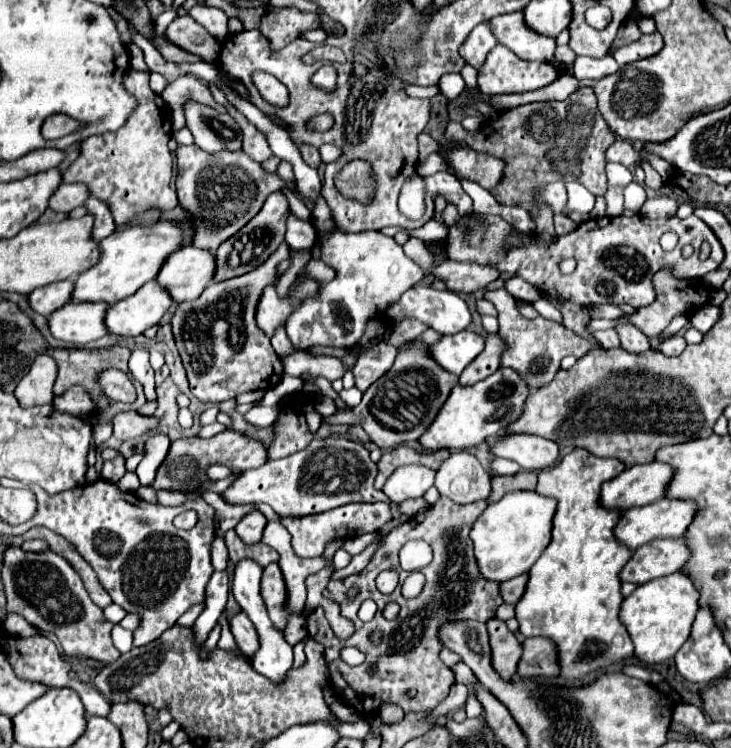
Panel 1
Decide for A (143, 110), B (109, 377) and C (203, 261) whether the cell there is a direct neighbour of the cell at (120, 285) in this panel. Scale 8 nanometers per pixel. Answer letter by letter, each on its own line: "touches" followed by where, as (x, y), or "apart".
A: touches (124, 225)
B: apart
C: touches (164, 260)

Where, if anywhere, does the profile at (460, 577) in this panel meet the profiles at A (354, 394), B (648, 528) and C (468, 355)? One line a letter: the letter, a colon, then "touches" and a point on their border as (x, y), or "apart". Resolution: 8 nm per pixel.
A: apart
B: apart
C: apart

